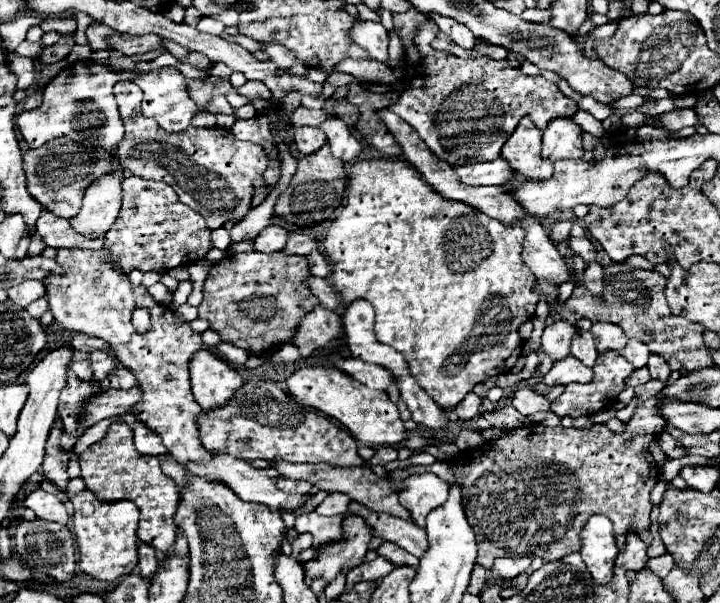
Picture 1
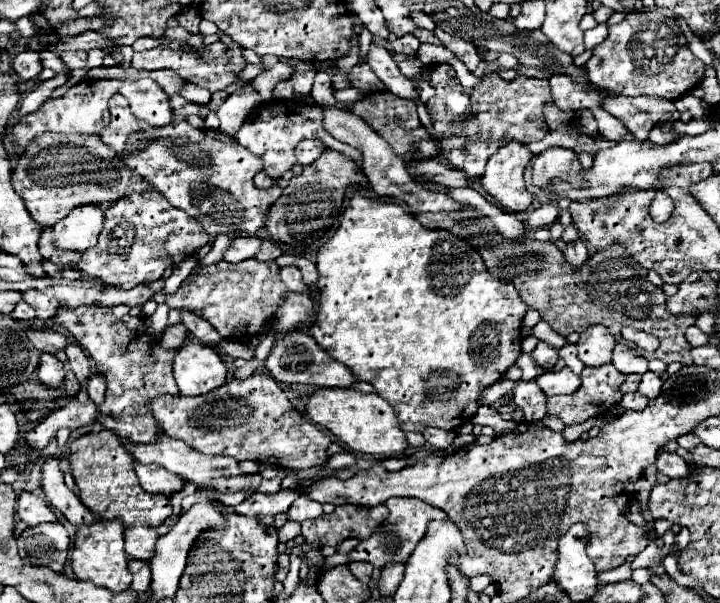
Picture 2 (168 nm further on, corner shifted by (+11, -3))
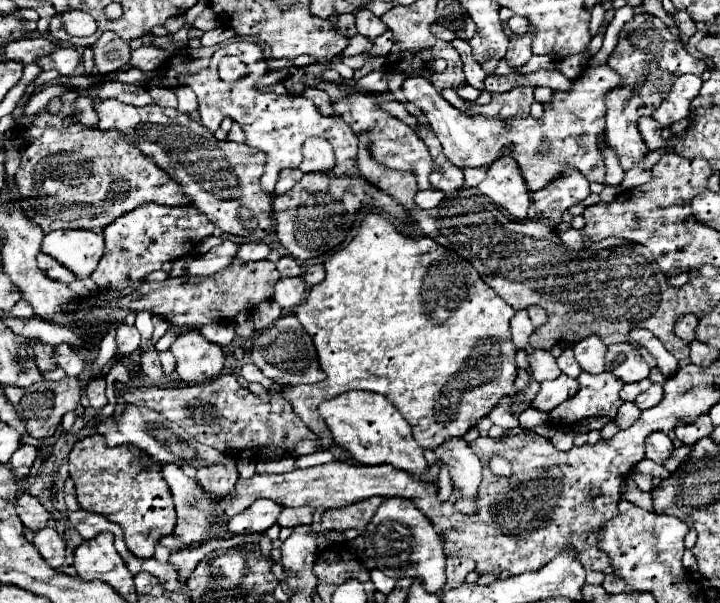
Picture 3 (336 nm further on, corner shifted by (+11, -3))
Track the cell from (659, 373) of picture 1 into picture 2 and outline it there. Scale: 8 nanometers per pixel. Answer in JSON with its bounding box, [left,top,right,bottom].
[638,372,662,400]

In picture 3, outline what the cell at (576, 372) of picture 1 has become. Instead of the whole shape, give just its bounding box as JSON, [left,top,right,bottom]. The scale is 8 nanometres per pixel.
[532,374,578,412]

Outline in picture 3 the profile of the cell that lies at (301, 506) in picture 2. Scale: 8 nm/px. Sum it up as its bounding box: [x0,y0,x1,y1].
[278,508,312,526]

